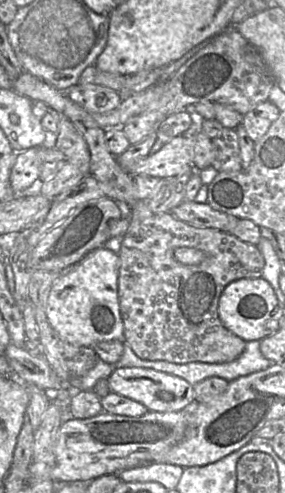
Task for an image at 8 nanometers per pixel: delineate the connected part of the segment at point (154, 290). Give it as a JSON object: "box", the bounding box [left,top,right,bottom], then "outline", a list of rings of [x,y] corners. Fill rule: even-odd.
{"box":[72,119,265,364],"outline":[[[78,119],[75,122],[72,122],[77,131],[82,135],[86,141],[90,153],[90,169],[89,173],[100,182],[100,186],[104,191],[105,195],[115,201],[122,201],[128,204],[131,207],[131,216],[130,216],[130,226],[124,235],[123,241],[121,243],[121,248],[118,253],[120,258],[120,269],[118,276],[118,299],[120,314],[123,322],[123,339],[133,352],[143,360],[151,361],[167,361],[175,364],[187,364],[187,363],[208,363],[208,364],[222,364],[232,362],[237,359],[244,351],[246,342],[227,330],[221,323],[218,316],[218,302],[219,298],[227,285],[231,282],[240,280],[240,279],[258,279],[262,275],[263,268],[265,266],[265,260],[258,249],[257,245],[245,243],[239,240],[237,237],[231,235],[230,233],[225,233],[218,229],[214,228],[195,228],[179,219],[177,219],[172,211],[164,213],[153,213],[148,205],[148,200],[141,200],[137,197],[137,191],[135,190],[135,185],[133,181],[133,175],[122,168],[114,156],[108,149],[105,132],[106,130],[96,124],[93,120],[84,120]],[[178,248],[195,248],[201,250],[205,253],[204,261],[197,266],[185,266],[178,262],[174,257],[174,252]]]}

